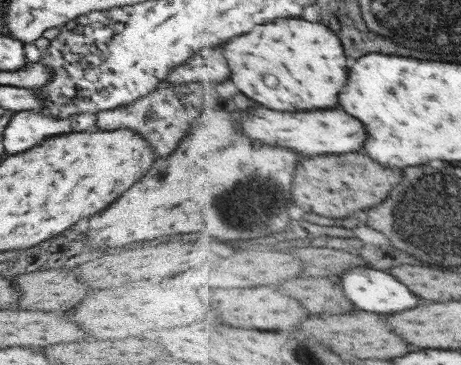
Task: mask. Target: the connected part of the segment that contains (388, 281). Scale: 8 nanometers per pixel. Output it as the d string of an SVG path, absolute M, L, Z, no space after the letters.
M368 266L353 267L342 278L341 286L347 298L361 310L393 314L419 304L419 298L387 272Z

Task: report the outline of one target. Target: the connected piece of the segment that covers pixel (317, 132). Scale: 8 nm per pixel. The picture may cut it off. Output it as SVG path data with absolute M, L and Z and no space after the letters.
M253 108L245 112L239 120L245 136L251 140L261 140L265 144L285 146L299 150L303 154L345 154L359 152L367 140L363 124L341 110L325 110L325 112L275 112L269 108Z

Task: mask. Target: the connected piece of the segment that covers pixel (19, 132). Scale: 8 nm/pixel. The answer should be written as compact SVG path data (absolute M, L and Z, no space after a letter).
M19 111L12 113L8 124L1 132L3 149L7 154L17 154L23 150L33 148L47 136L65 134L65 132L85 132L93 128L95 116L85 114L71 114L67 118L51 118L49 114L31 114Z

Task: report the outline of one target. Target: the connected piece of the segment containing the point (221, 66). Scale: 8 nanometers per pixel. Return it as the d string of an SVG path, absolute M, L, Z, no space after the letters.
M201 49L193 53L183 64L172 68L161 85L168 85L171 82L201 83L201 80L225 82L229 76L231 76L229 62L221 52L213 49Z

